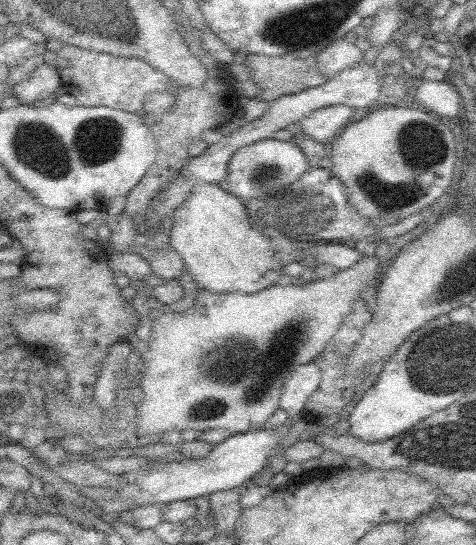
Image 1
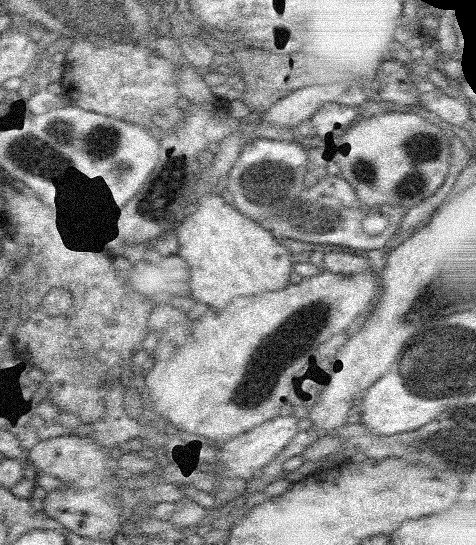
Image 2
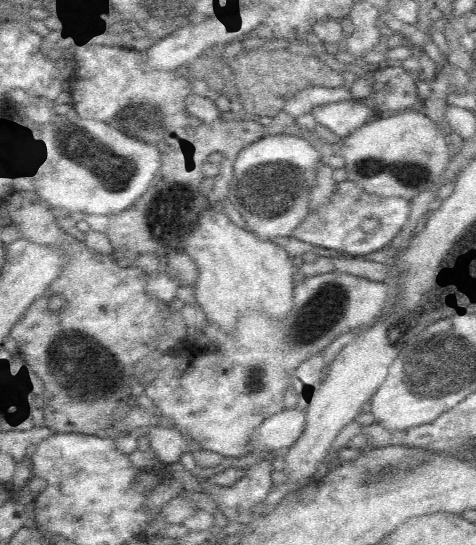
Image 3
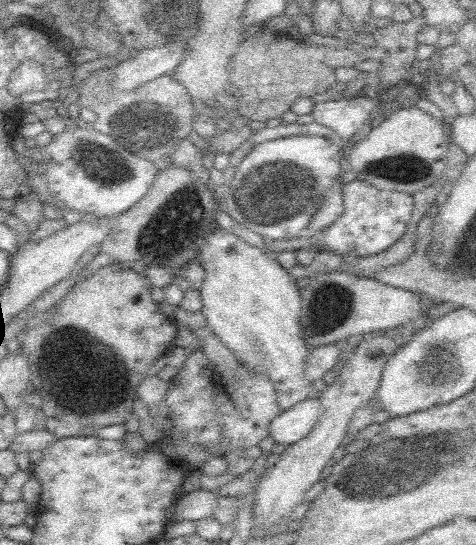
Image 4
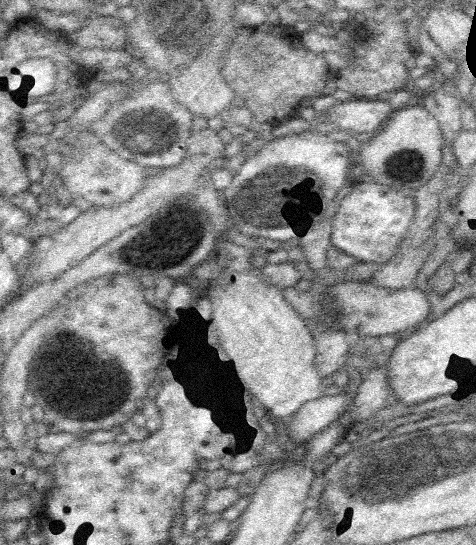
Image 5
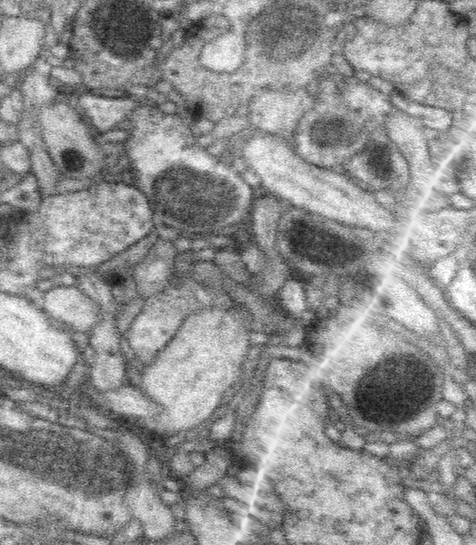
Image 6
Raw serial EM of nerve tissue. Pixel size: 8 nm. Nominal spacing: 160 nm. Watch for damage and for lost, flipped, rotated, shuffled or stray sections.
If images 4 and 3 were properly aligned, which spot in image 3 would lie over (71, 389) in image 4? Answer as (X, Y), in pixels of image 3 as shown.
(71, 389)

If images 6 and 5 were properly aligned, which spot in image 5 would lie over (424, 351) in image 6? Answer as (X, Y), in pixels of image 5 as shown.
(49, 347)

